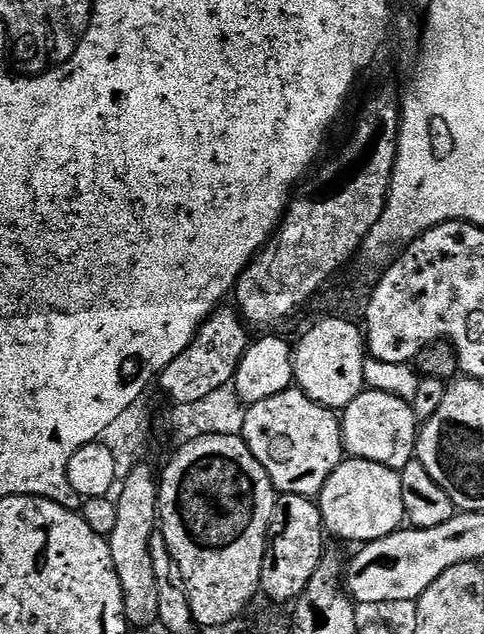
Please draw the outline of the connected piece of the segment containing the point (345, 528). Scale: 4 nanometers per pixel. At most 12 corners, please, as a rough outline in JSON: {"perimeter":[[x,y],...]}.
{"perimeter":[[343,459],[316,503],[358,546],[406,520],[401,475]]}

